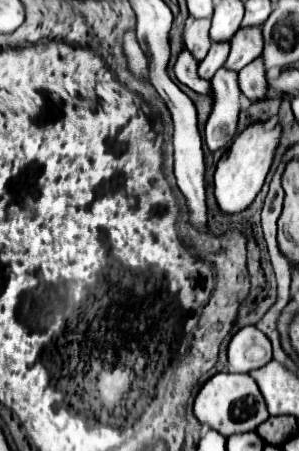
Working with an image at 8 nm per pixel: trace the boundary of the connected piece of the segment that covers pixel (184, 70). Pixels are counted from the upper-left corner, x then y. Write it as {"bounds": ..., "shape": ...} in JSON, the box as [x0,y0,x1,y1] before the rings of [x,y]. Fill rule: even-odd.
{"bounds":[173,48,209,94],"shape":[[[183,48],[177,56],[177,62],[173,66],[173,72],[177,76],[177,80],[185,86],[189,86],[191,90],[199,92],[199,94],[207,94],[209,92],[209,82],[201,80],[197,76],[197,60],[193,56],[189,56],[189,50]]]}

